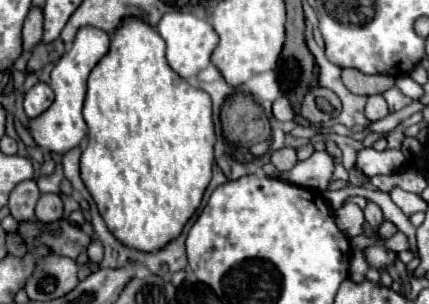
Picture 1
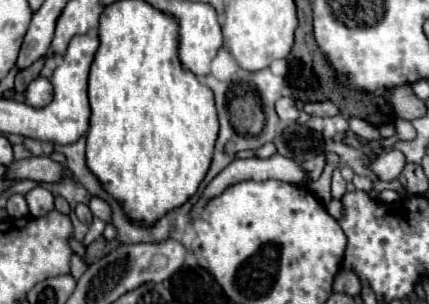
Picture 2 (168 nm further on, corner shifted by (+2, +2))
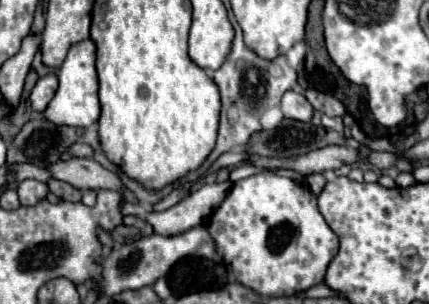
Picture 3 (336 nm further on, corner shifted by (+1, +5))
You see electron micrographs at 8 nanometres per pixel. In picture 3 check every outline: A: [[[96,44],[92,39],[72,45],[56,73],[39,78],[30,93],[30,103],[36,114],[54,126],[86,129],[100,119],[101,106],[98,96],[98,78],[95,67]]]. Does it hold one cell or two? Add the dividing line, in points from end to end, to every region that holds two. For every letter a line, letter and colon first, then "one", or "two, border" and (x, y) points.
A: two, border (56, 72), (58, 86), (47, 106), (38, 114)

